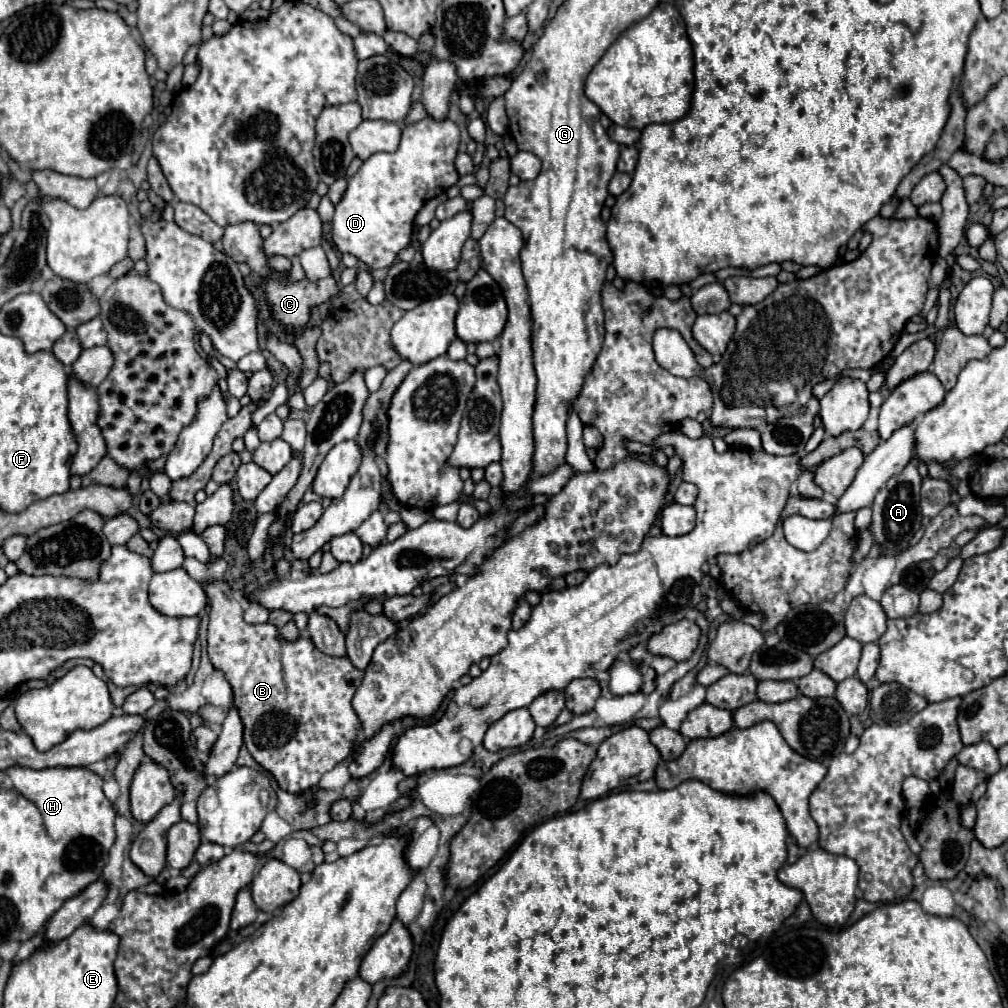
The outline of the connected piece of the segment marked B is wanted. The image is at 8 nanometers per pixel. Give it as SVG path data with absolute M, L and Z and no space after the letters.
M211 580L201 582L201 586L211 606L209 658L215 668L225 672L225 678L233 688L235 706L239 708L245 726L245 746L249 754L273 774L281 790L299 794L309 788L315 788L321 780L321 774L333 770L339 762L351 756L355 740L359 738L359 718L351 706L351 698L363 680L363 672L357 670L347 656L333 658L321 654L309 638L287 642L279 636L279 630L269 622L257 626L247 624L243 620L241 602L235 600L229 582Z

